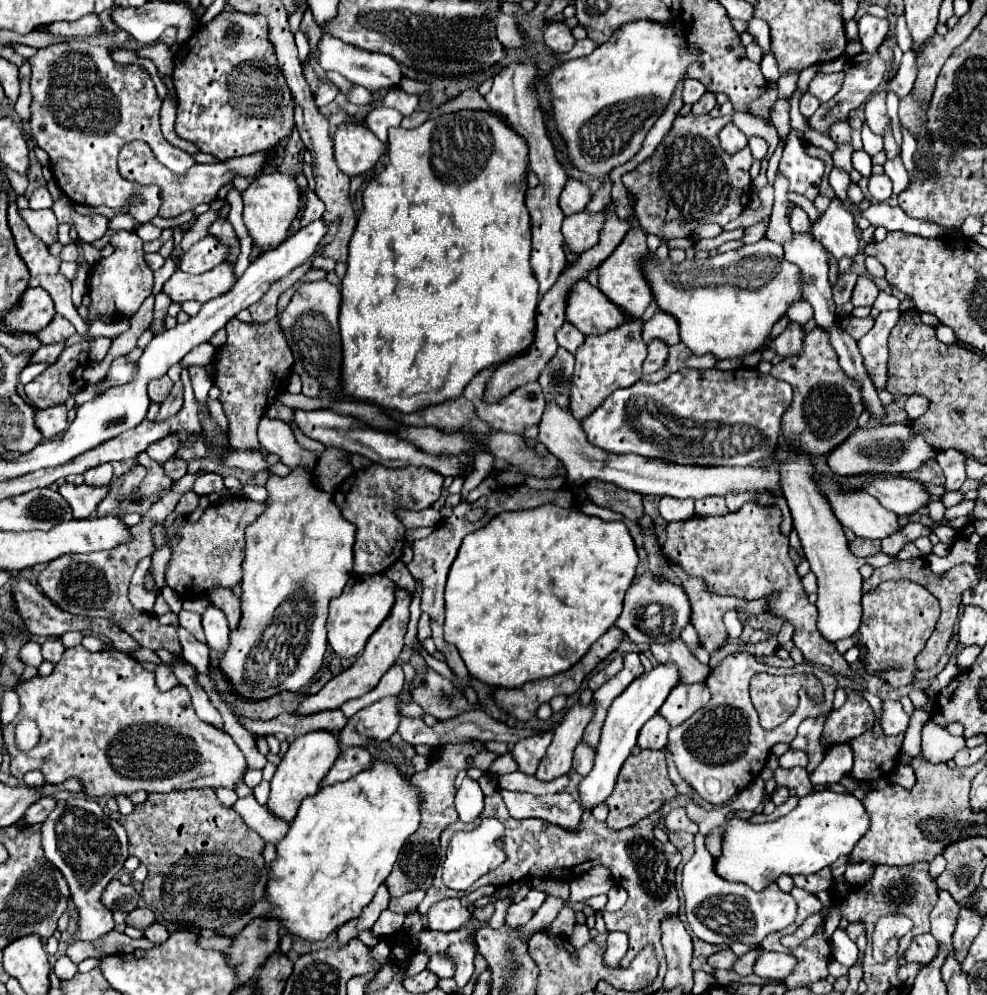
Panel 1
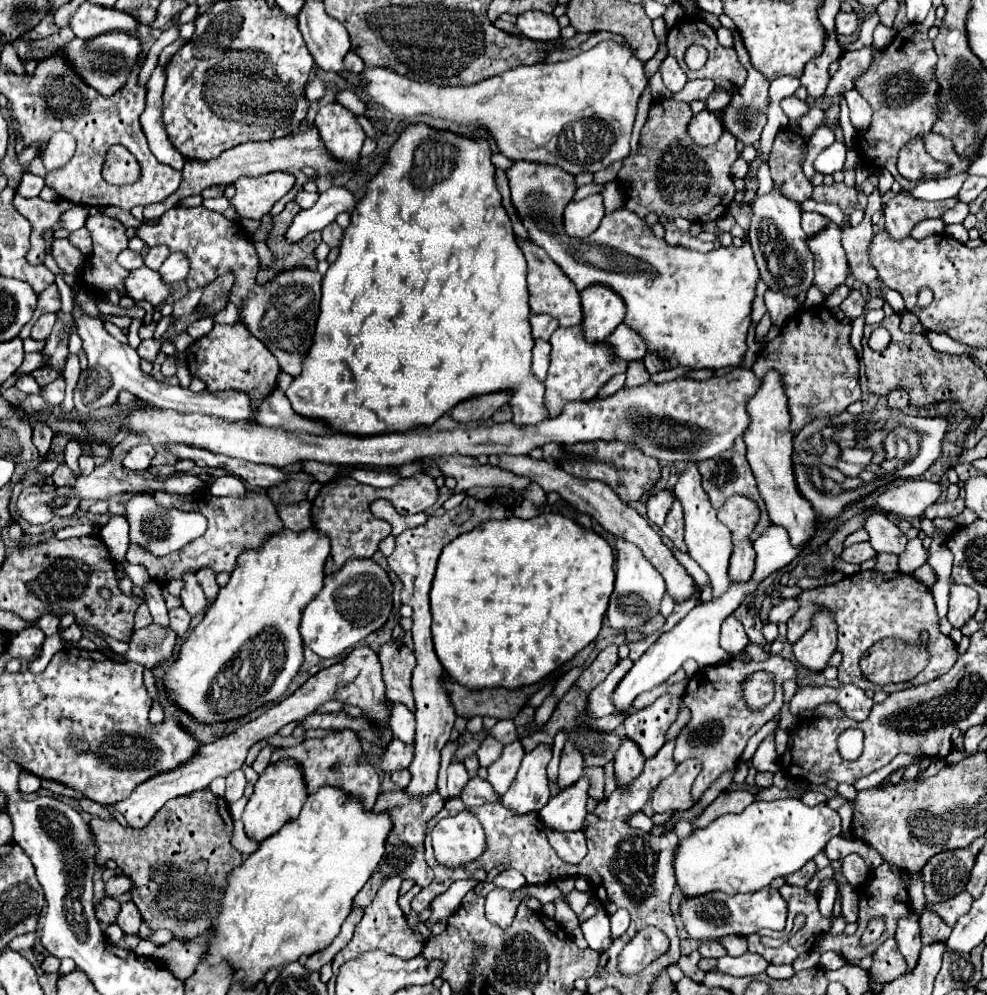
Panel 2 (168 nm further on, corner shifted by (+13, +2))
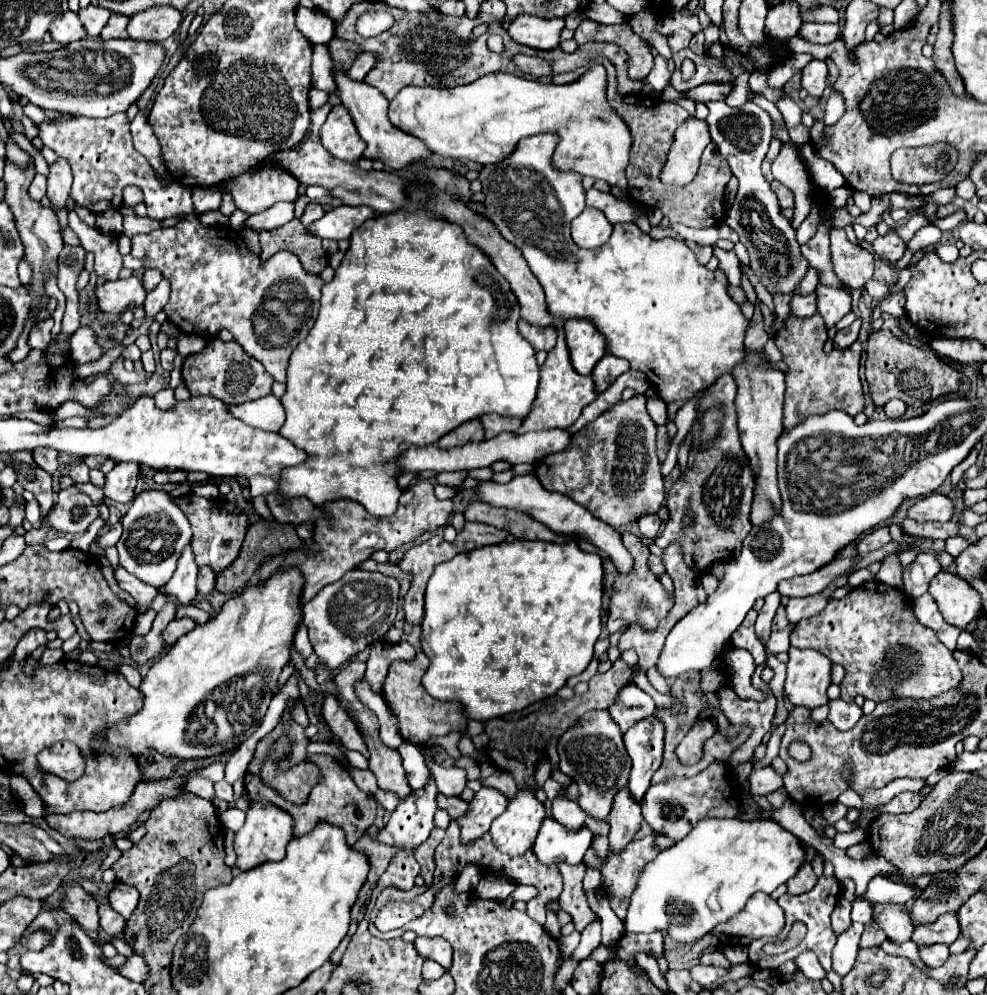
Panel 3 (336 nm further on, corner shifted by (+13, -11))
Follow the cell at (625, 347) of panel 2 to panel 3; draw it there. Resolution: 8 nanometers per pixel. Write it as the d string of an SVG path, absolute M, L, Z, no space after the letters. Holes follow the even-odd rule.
M606 354L592 370L592 376L596 376L598 392L604 392L620 374L624 374L628 370L630 370L630 364L624 358L618 358L614 354Z

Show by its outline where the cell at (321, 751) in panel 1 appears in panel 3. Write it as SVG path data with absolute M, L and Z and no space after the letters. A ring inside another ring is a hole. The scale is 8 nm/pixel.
M272 802L250 804L246 812L246 822L236 832L234 840L234 850L238 854L236 866L240 870L250 870L252 866L258 866L260 862L266 860L282 860L286 854L286 844L292 840L292 836L294 836L294 820L286 810L274 806Z

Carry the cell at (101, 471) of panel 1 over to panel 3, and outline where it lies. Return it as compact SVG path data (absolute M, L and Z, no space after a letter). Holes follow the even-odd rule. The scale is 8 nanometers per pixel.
M78 464L78 466L70 468L68 476L70 476L76 484L80 484L80 482L88 482L88 480L90 480L88 472L90 472L90 470L88 470L88 466L86 466L86 464Z

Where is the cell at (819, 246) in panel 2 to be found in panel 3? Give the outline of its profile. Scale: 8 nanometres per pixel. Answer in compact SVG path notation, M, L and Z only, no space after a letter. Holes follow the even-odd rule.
M818 284L816 286L816 300L818 300L818 314L824 318L826 328L836 326L836 322L850 312L852 298L846 288Z

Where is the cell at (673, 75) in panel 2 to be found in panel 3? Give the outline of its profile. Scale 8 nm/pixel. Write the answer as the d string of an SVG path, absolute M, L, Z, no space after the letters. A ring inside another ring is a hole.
M656 56L654 68L652 68L652 72L646 76L646 80L648 80L658 92L662 92L662 90L668 88L668 84L670 84L670 70L668 70L666 60L664 60L662 56Z

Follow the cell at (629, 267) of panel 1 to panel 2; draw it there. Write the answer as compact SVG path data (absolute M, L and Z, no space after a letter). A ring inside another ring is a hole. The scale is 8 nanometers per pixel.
M592 285L582 293L582 331L588 341L604 341L624 319L624 301L604 285Z

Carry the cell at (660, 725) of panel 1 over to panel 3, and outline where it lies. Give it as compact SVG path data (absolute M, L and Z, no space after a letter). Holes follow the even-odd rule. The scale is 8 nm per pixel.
M628 788L618 790L614 796L612 812L608 814L608 824L610 824L610 848L622 850L628 846L628 842L634 838L642 822L642 812L640 812L640 802L630 794Z

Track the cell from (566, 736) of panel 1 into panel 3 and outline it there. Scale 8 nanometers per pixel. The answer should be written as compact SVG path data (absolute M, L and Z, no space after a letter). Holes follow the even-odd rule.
M524 788L508 802L504 814L500 814L490 828L492 842L506 854L524 854L536 840L542 820L546 818L546 806L536 798L536 792Z

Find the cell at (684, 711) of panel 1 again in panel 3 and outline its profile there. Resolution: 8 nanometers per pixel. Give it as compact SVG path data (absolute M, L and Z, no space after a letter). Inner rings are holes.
M652 714L636 722L636 726L632 726L632 730L624 734L624 746L628 756L632 758L628 788L632 790L636 800L642 800L644 792L650 786L652 774L662 764L664 728L664 722L656 714Z

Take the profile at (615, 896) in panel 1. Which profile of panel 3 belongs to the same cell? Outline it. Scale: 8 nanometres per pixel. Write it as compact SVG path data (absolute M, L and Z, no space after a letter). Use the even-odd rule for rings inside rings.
M572 932L570 936L560 938L558 942L560 942L560 952L566 958L566 956L570 956L578 948L578 944L580 944L580 932Z

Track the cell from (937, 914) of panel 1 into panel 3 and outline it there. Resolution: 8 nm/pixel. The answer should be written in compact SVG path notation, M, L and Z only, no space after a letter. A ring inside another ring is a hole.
M928 944L928 946L920 946L920 956L924 960L926 966L930 968L938 968L946 962L948 958L948 946L946 944Z

